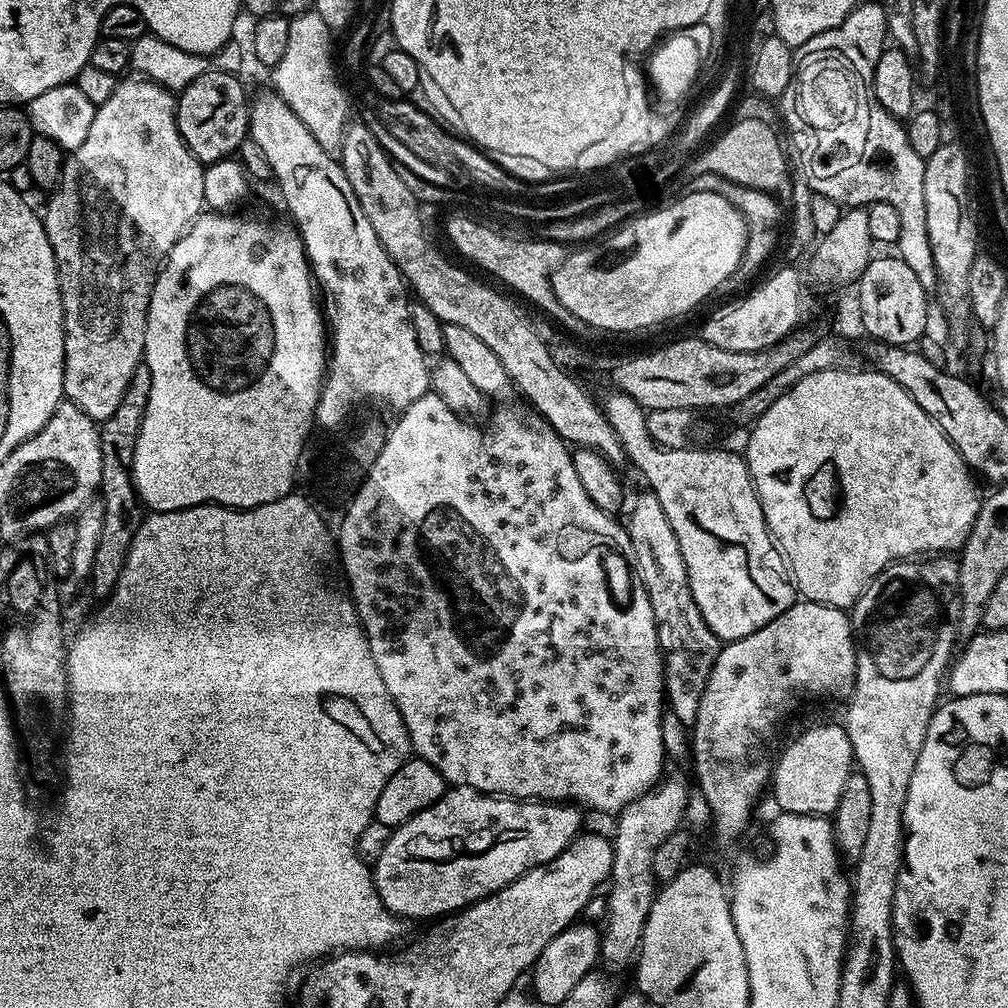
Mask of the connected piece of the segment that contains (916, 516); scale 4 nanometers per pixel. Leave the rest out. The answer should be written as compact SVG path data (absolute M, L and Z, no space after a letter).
M827 368L802 378L802 382L786 390L786 394L782 394L782 398L778 398L778 402L774 402L774 406L770 406L770 410L766 410L766 414L762 414L751 425L749 432L752 433L748 436L748 452L746 451L752 484L756 487L758 502L762 506L764 525L772 535L776 547L784 554L797 593L805 600L813 600L815 604L845 610L851 609L870 581L888 565L904 562L909 558L920 558L925 554L952 554L963 548L982 503L982 492L976 489L977 477L972 469L960 457L944 431L933 422L930 414L926 414L926 410L922 410L922 406L918 406L918 402L910 398L907 390L898 386L894 378L881 372L852 371L848 368Z

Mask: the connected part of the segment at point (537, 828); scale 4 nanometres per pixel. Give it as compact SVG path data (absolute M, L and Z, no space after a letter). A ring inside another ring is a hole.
M448 790L438 802L422 810L389 835L382 854L374 862L376 889L382 902L394 915L424 920L427 916L444 918L462 908L502 890L532 868L542 866L582 831L581 809L571 802L517 800L471 790Z

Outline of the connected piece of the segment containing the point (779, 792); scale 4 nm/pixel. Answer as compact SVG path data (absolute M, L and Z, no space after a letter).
M843 723L816 724L805 730L801 736L796 736L784 748L780 757L775 757L774 767L770 773L770 796L776 799L780 812L793 812L807 816L828 816L835 813L838 798L842 798L842 786L846 786L846 778L854 771L854 757L848 731Z

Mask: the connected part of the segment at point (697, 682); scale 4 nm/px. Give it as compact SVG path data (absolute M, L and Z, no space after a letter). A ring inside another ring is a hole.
M644 490L630 508L631 504L626 520L632 547L630 559L636 565L638 578L642 578L646 598L650 598L650 610L654 610L660 655L664 658L666 704L685 725L691 726L698 718L698 706L722 642L714 630L706 626L706 618L702 618L702 610L698 610L698 602L694 602L694 594L690 594L686 562L682 562L682 550L678 550L678 538L674 538L674 526L670 526L662 502L658 502L653 492Z

